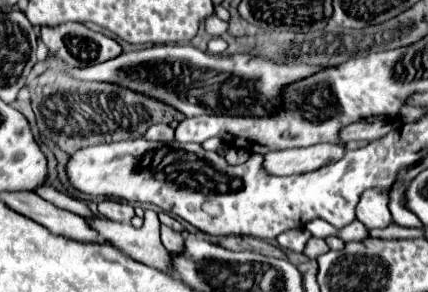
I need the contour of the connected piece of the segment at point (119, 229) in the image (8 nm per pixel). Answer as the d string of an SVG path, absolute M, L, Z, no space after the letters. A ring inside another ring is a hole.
M144 210L144 224L142 228L134 228L132 224L120 224L120 222L110 222L102 216L94 218L94 220L88 220L90 226L94 226L102 238L106 242L110 242L112 246L118 246L118 250L126 252L130 258L138 260L138 262L144 262L146 266L152 266L160 272L166 272L170 276L174 276L174 270L170 270L170 254L180 254L182 252L182 246L184 246L184 238L180 236L180 232L174 232L170 230L168 226L162 226L162 242L160 242L160 222L158 222L158 216L154 210Z

